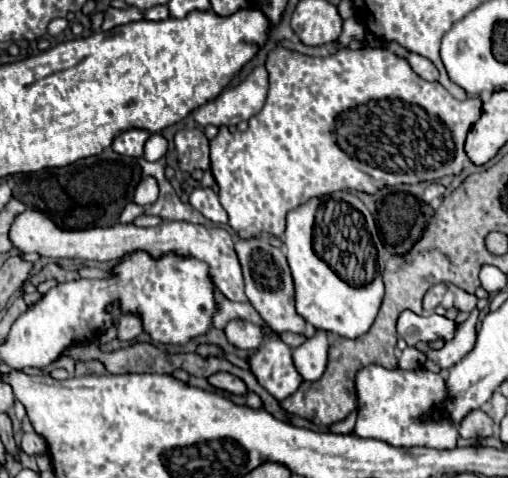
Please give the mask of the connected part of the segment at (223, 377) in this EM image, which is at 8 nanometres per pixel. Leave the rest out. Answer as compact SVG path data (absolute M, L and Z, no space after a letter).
M215 372L211 374L209 378L209 384L213 388L219 388L219 390L225 390L229 394L247 394L247 386L241 378L237 378L235 374L229 374L229 372Z

